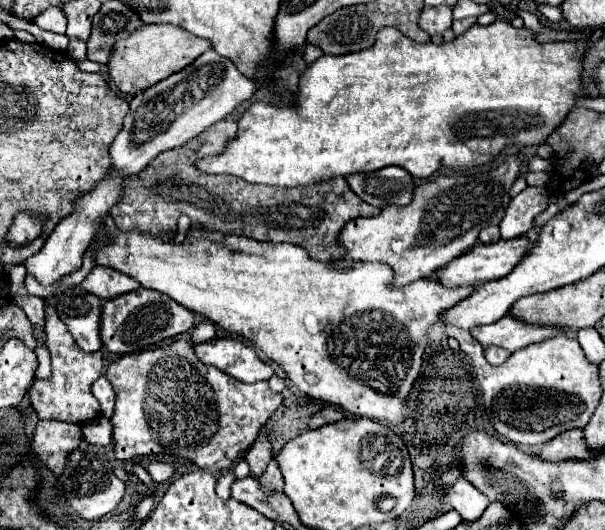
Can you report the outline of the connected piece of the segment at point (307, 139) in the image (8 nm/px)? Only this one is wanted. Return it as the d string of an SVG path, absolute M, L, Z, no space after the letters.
M496 18L488 26L474 24L468 32L462 36L456 36L452 42L442 44L418 44L398 32L396 28L382 28L376 36L376 44L372 48L344 54L344 56L328 56L324 54L314 64L306 68L306 72L300 76L300 90L298 90L298 104L296 106L270 106L266 102L256 102L252 108L238 120L238 136L236 140L230 140L228 146L220 156L210 156L206 160L200 160L196 166L208 174L232 174L238 178L244 178L250 184L268 184L268 186L282 186L282 188L294 188L294 186L308 186L318 184L324 180L330 180L332 176L348 176L354 172L374 172L384 166L400 166L408 170L414 178L430 178L434 172L442 168L450 170L466 170L466 168L478 168L486 166L496 160L498 154L502 154L508 146L534 146L544 142L554 128L558 128L568 112L576 106L576 102L584 96L584 52L572 44L572 42L550 42L542 44L536 40L536 32L530 28L514 28L504 18Z

